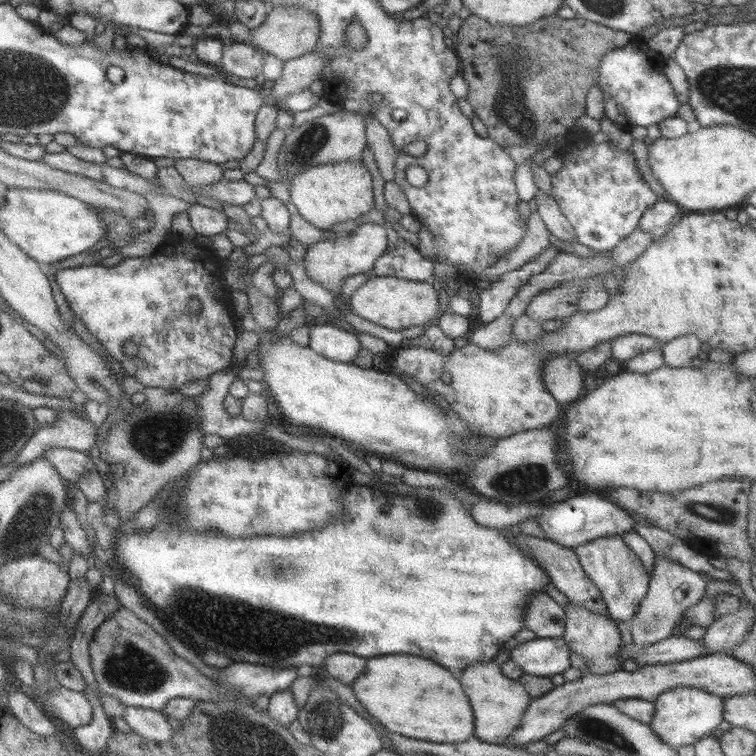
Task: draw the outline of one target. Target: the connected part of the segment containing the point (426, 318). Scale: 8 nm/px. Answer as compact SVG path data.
M375 276L351 298L352 312L372 323L393 331L430 324L438 316L439 293L432 282L416 282L396 277Z

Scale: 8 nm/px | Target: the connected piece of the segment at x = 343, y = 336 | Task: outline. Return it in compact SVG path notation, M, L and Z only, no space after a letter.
M328 322L312 330L310 346L336 362L352 363L362 350L362 340L356 334Z

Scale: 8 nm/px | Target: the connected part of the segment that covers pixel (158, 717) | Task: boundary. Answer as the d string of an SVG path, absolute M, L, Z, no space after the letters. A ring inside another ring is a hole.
M130 706L124 717L137 734L152 738L152 741L174 742L176 730L168 722L168 717L164 715L164 712L152 708Z

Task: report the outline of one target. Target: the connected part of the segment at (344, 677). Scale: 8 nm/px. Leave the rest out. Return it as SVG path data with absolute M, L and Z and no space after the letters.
M341 652L333 654L326 662L326 671L329 675L353 687L366 672L368 668L368 659L352 653Z

